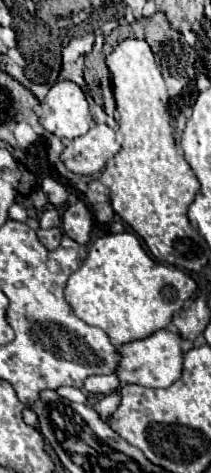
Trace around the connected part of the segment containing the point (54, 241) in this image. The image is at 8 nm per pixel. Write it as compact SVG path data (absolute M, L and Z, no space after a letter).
M38 228L36 234L38 234L38 240L46 246L46 250L52 252L52 250L56 250L60 246L60 238L62 238L62 230L60 228L50 228L50 230Z

